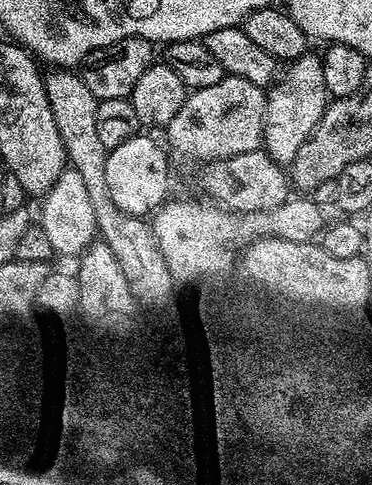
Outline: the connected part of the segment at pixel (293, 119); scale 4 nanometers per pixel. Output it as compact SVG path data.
M308 51L303 57L289 62L285 69L277 84L266 93L262 132L265 152L283 167L289 166L300 147L310 138L310 132L320 123L328 104L326 66L317 52Z

